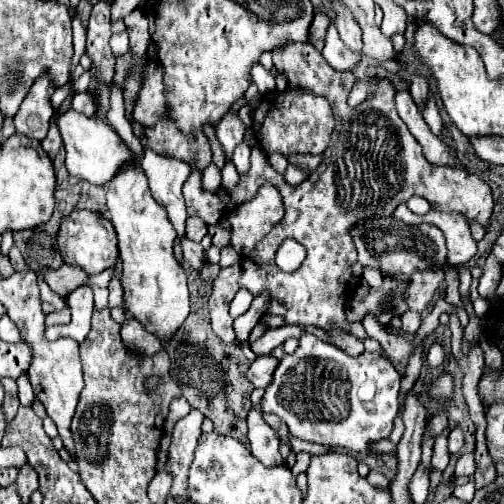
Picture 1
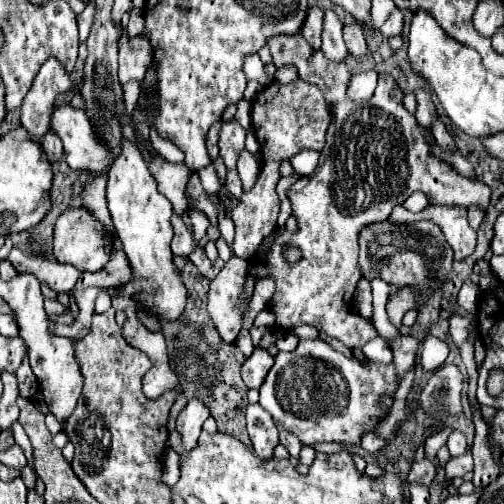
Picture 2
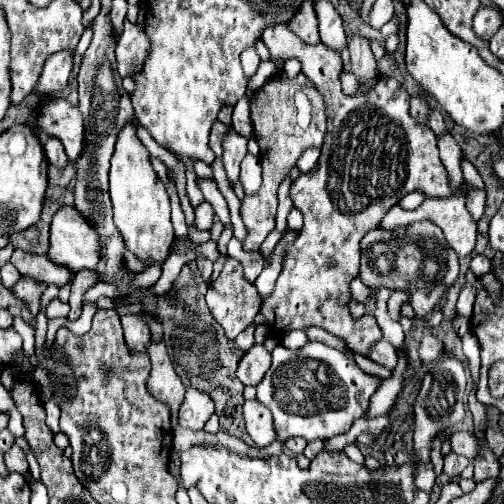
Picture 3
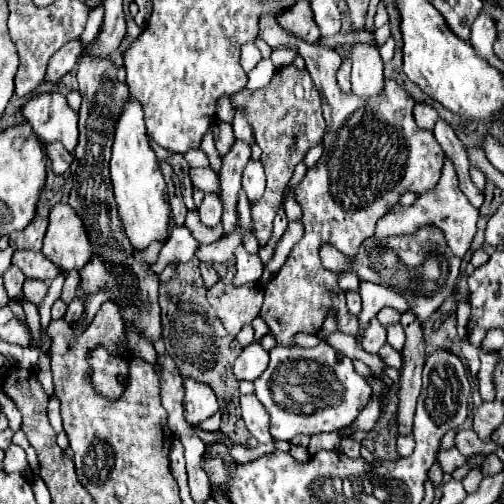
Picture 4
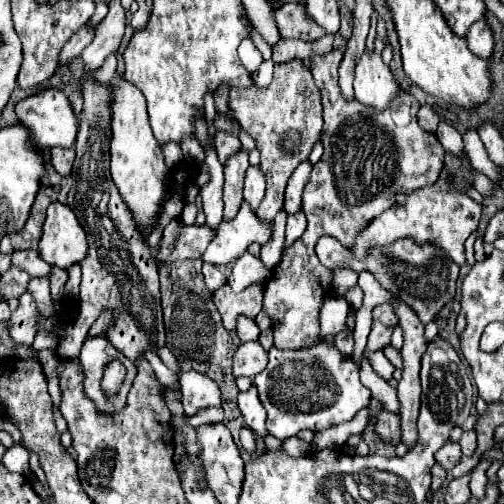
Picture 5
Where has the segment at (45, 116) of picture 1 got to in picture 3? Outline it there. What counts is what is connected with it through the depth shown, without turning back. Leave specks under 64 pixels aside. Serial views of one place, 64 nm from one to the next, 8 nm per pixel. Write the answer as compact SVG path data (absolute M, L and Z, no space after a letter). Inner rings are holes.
M62 50L62 52L52 54L44 64L36 90L46 96L62 90L72 72L72 64L74 64L74 50Z

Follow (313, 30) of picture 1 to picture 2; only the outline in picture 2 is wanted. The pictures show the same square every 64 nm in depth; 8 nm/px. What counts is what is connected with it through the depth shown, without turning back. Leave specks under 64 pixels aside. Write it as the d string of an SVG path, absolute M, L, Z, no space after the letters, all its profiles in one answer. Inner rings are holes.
M310 6L306 12L306 20L302 22L298 34L312 48L320 48L320 32L322 32L322 10L318 6Z

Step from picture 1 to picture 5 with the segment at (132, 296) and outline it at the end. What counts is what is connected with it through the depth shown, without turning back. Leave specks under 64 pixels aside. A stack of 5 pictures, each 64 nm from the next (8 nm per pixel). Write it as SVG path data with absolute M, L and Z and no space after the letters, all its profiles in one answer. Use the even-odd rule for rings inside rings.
M118 76L116 82L110 86L112 102L112 140L110 140L110 172L112 180L116 182L126 206L134 214L134 222L142 236L146 236L152 230L152 224L156 224L156 216L160 212L160 200L164 196L164 190L168 186L168 174L170 168L164 162L164 154L160 150L158 140L154 138L148 112L146 112L146 100L142 92L124 80L124 76Z

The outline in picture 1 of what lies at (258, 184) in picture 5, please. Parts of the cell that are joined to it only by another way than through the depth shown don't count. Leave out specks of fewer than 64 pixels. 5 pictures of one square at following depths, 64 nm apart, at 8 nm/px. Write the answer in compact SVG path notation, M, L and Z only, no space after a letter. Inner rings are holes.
M240 144L240 146L236 146L236 152L234 152L234 156L232 156L232 164L236 166L236 170L238 170L238 174L248 174L248 170L250 170L250 146L248 144Z

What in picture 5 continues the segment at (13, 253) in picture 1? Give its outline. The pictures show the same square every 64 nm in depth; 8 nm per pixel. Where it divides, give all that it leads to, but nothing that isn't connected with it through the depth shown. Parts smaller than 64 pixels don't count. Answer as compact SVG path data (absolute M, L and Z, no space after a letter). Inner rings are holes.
M14 250L12 266L26 270L30 276L48 276L50 274L50 264L40 258L38 250Z

